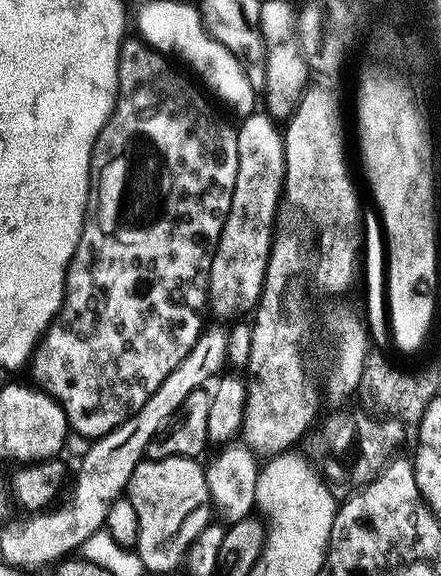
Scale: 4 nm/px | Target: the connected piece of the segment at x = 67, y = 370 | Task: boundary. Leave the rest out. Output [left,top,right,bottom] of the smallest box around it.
[29,40,238,440]

